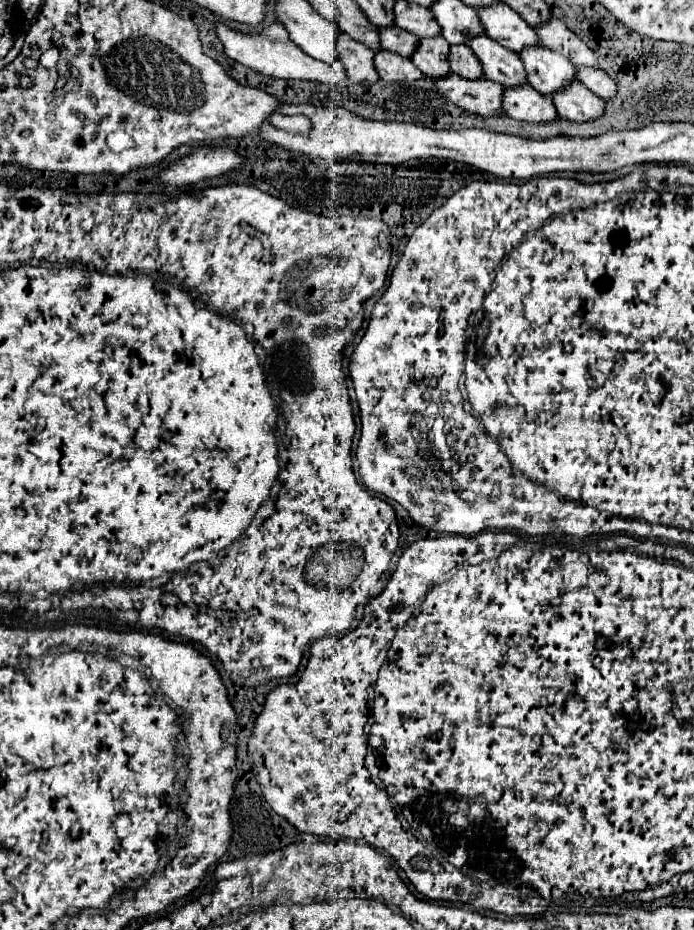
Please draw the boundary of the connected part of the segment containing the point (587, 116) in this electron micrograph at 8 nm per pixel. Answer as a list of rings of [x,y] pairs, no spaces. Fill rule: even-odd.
[[[579,80],[569,82],[563,90],[557,90],[553,104],[563,118],[575,122],[585,122],[603,114],[603,100],[591,94],[591,90],[587,90],[587,86],[583,86]]]

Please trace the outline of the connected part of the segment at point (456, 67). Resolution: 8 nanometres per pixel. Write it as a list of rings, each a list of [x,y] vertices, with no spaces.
[[[467,44],[451,46],[449,66],[451,66],[451,72],[461,74],[463,78],[481,78],[481,76],[483,76],[481,64],[479,64],[479,60],[475,58],[475,54],[467,48]]]

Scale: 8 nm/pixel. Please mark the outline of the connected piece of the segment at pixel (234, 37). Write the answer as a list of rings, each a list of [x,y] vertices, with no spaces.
[[[273,22],[271,26],[263,28],[263,32],[257,34],[243,34],[239,30],[233,30],[225,24],[217,24],[217,36],[225,46],[225,54],[243,66],[261,72],[265,76],[273,78],[283,78],[283,80],[315,80],[315,82],[325,82],[325,84],[337,84],[339,80],[345,78],[343,66],[333,66],[333,64],[323,64],[299,50],[295,46],[281,22]]]

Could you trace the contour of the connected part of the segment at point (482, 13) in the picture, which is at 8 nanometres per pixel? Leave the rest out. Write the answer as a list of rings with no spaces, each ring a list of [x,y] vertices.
[[[497,2],[491,6],[481,6],[477,8],[479,22],[483,22],[485,34],[493,40],[497,40],[501,46],[521,52],[525,46],[539,46],[537,34],[511,6],[505,2]]]

